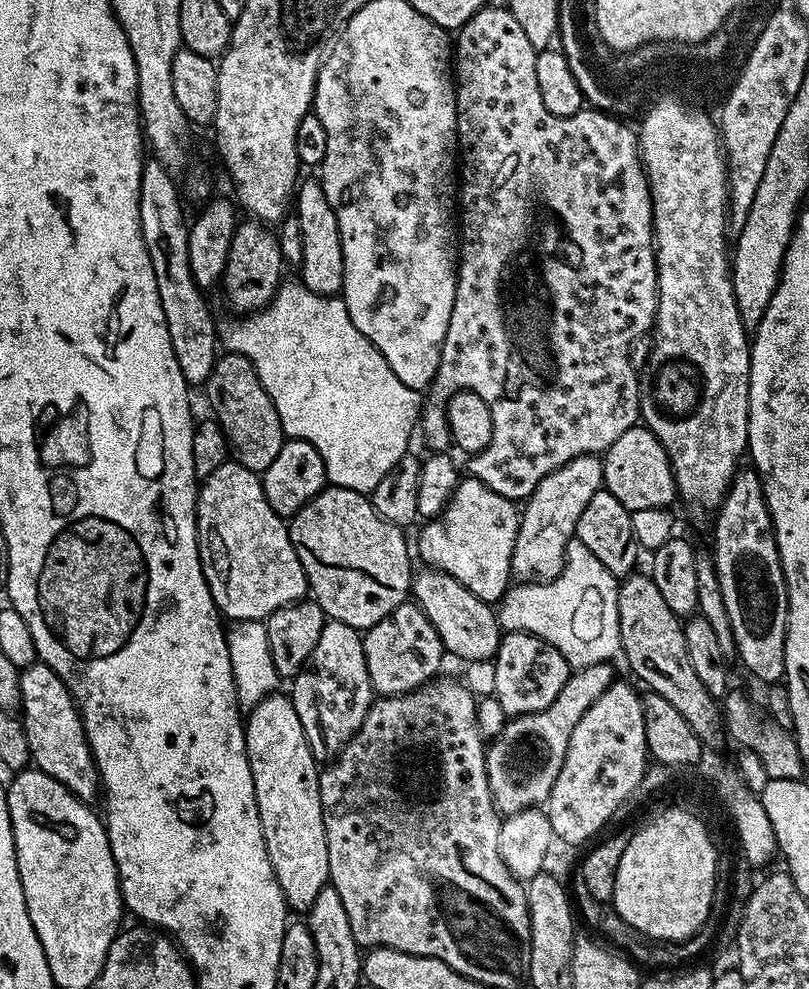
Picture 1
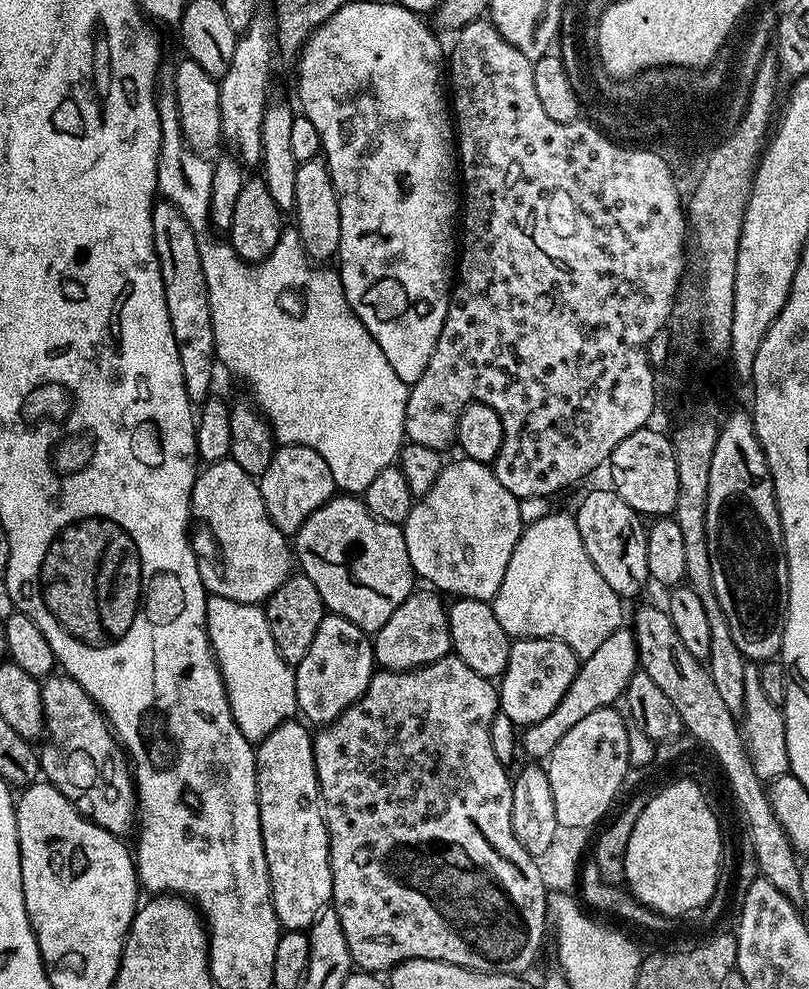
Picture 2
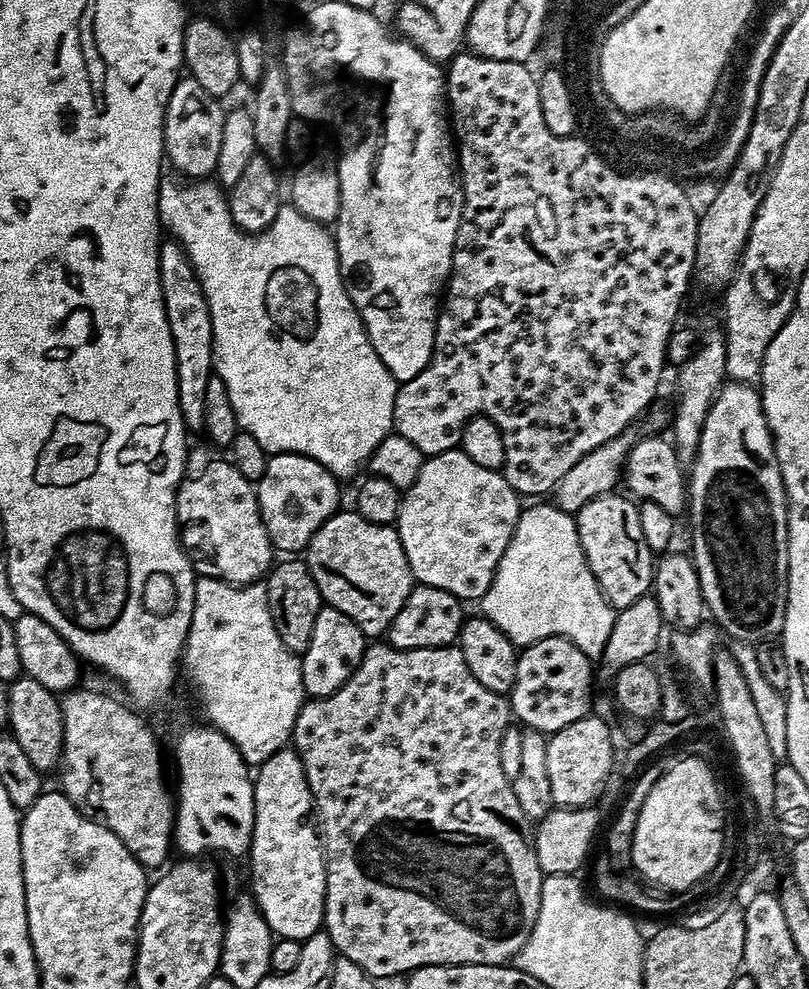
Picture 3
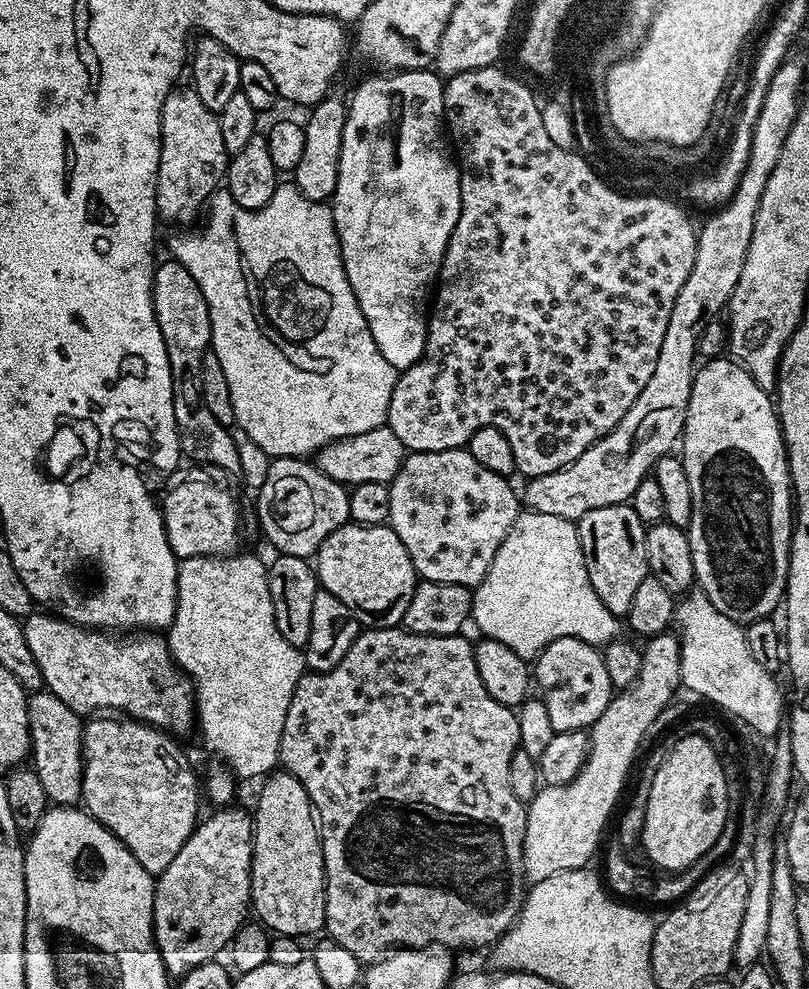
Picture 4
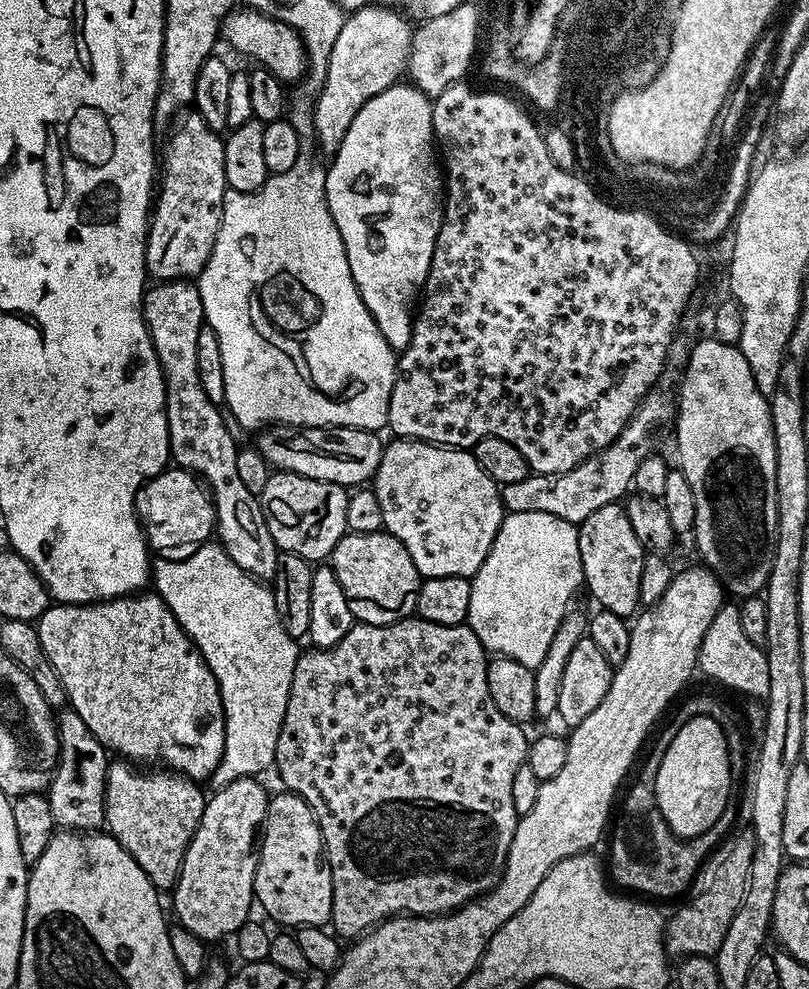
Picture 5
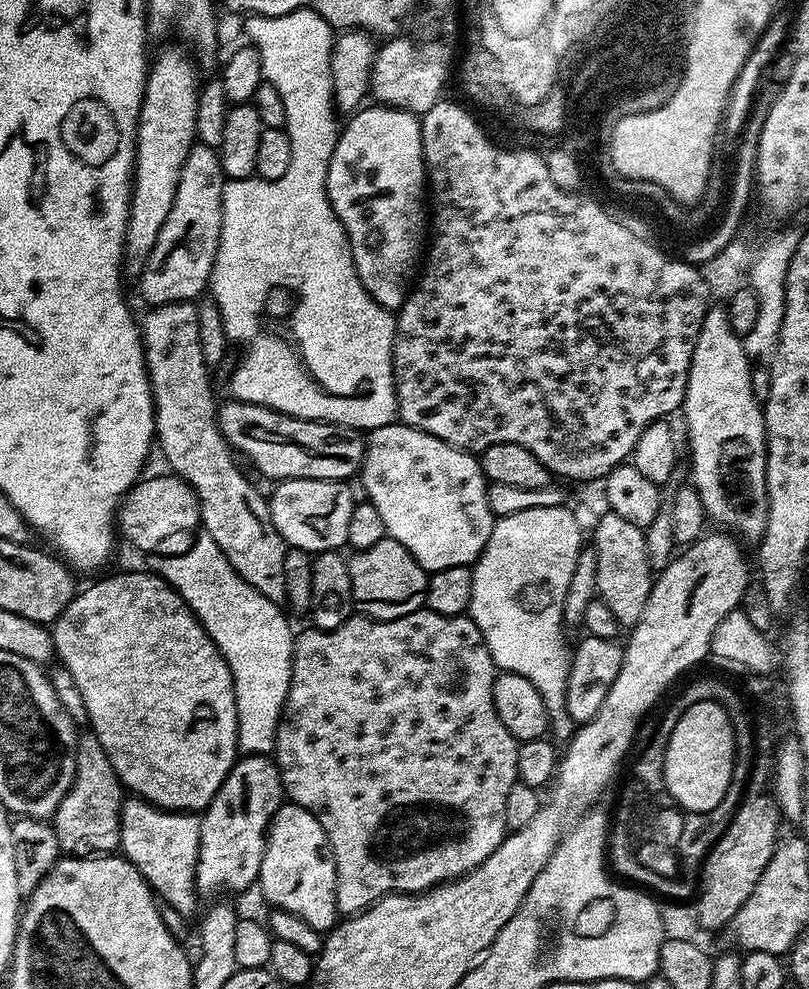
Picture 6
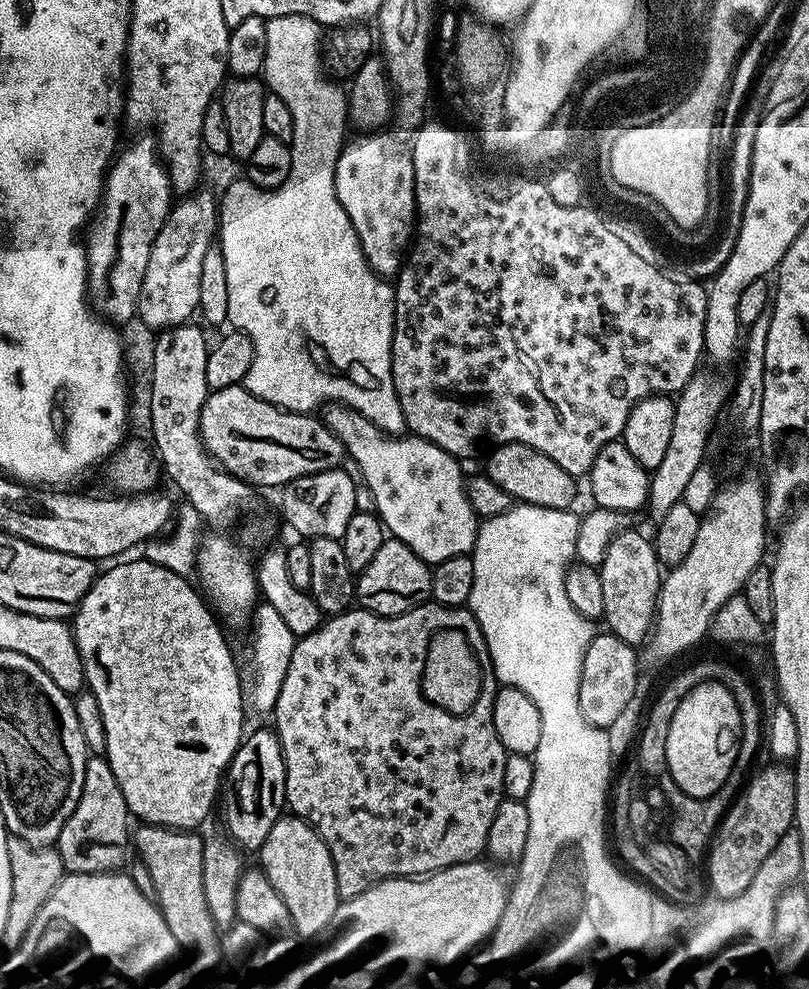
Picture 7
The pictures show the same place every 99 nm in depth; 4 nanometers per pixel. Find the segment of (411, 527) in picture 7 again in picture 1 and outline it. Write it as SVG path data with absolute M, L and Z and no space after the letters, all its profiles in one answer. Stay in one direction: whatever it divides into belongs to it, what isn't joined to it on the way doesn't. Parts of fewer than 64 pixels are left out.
M471 478L461 479L444 511L423 525L425 528L420 532L423 563L450 574L450 578L462 582L470 594L495 605L503 600L513 579L512 551L520 517L517 505L502 494L494 494L490 486Z

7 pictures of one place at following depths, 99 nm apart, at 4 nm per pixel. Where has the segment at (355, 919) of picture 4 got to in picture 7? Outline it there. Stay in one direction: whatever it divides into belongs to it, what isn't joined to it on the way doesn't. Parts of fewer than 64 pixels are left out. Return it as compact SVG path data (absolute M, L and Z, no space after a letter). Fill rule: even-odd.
M425 602L425 603L423 603L423 604L420 604L420 605L419 605L419 606L418 606L418 607L417 607L417 608L412 608L412 609L410 609L410 611L408 611L408 612L403 612L403 613L402 613L402 614L398 614L398 615L397 615L397 616L379 616L379 615L378 615L378 614L374 614L374 613L373 613L373 612L368 612L368 611L366 611L366 610L365 610L365 609L364 609L364 608L362 608L362 607L359 607L359 606L352 606L352 607L349 607L349 609L348 609L348 611L347 611L347 612L338 612L338 613L335 613L335 614L332 614L332 615L329 615L329 616L328 616L328 617L327 617L327 619L325 619L325 620L324 620L324 621L323 621L323 623L321 623L321 625L320 625L320 627L318 627L318 628L316 628L316 629L314 629L314 630L313 630L313 631L312 631L312 632L311 632L311 633L310 633L310 634L306 634L306 635L305 635L305 636L302 636L302 637L299 637L299 639L297 639L297 642L296 642L296 645L295 645L295 646L294 646L294 650L293 650L293 651L292 651L292 653L291 653L291 654L290 654L290 666L286 666L286 678L282 678L282 690L278 690L278 702L277 702L277 703L276 703L276 711L275 711L275 713L274 713L274 721L275 721L275 720L276 720L276 725L274 725L274 731L275 731L275 734L276 734L276 736L277 736L277 738L279 738L279 740L280 740L280 745L281 745L281 746L282 746L282 750L283 750L283 751L284 751L284 765L285 765L285 766L286 766L286 790L285 790L285 791L284 791L284 799L285 799L285 801L286 801L286 808L287 808L287 811L288 811L288 812L289 812L289 813L291 813L291 815L294 815L294 816L299 816L299 817L300 817L300 819L302 819L302 820L306 820L306 821L308 821L308 823L309 823L309 824L311 824L311 825L312 825L312 827L313 827L313 828L315 828L315 830L316 830L316 832L317 832L317 833L318 833L318 834L319 834L319 835L320 835L320 837L321 837L321 838L322 838L322 842L326 842L326 846L327 846L327 847L328 847L328 849L329 849L329 850L330 850L330 858L331 858L331 859L332 859L332 861L333 861L333 862L334 862L334 870L335 870L335 871L336 871L336 881L337 881L337 882L338 882L338 894L339 894L339 895L340 895L340 899L341 899L341 901L345 901L345 900L349 900L349 899L350 899L350 898L354 898L354 897L355 897L355 896L357 896L357 895L358 895L358 894L362 894L362 890L366 890L366 889L367 889L367 888L369 888L369 887L370 887L370 886L374 886L374 885L375 885L375 884L377 884L377 883L378 883L378 881L379 881L379 880L388 880L388 879L389 879L389 878L390 878L390 877L391 877L391 876L427 876L427 875L428 875L428 873L430 873L430 872L437 872L437 871L438 871L438 870L442 870L442 869L443 869L443 868L449 868L449 867L450 867L450 866L454 866L454 865L455 865L455 864L461 864L461 863L462 863L462 862L466 862L466 861L467 861L467 860L474 860L474 859L477 859L477 857L479 857L479 856L480 856L480 855L481 855L481 853L483 853L483 852L484 852L484 851L485 851L485 849L487 849L487 846L488 846L488 835L489 835L489 834L490 834L490 822L494 822L494 810L498 810L498 806L499 806L499 805L500 805L500 802L501 802L501 799L502 799L502 797L503 797L503 796L504 796L504 775L505 775L505 774L506 774L506 758L507 758L507 757L508 757L508 753L507 753L507 752L505 752L505 751L504 751L504 747L503 747L503 746L502 746L502 742L501 742L501 741L500 741L500 739L499 739L499 738L498 738L498 734L497 734L497 733L496 733L496 731L495 731L495 730L494 730L494 726L493 726L493 725L492 725L492 699L494 699L494 697L495 697L495 696L496 696L496 690L497 690L497 687L498 687L498 681L497 681L497 678L496 678L496 676L495 676L495 674L493 674L493 673L492 673L492 659L491 659L491 658L490 658L490 654L489 654L489 653L488 653L488 647L487 647L487 646L486 646L486 642L485 642L485 641L484 641L484 635L483 635L483 634L482 634L482 630L481 630L481 629L480 629L480 627L479 627L479 626L478 626L478 622L477 622L477 621L476 621L476 620L475 620L475 618L474 618L474 617L473 617L473 616L472 616L472 614L471 614L471 611L469 611L469 609L468 609L468 608L467 608L467 607L464 607L464 606L461 606L461 607L459 607L459 608L448 608L448 607L446 607L446 606L445 606L445 605L444 605L444 604L437 604L437 603L435 603L435 602ZM432 636L440 636L440 637L438 637L438 638L437 638L437 640L436 640L436 653L434 653L434 654L433 654L433 656L428 656L428 651L430 651L430 650L431 650L431 648L432 648ZM432 667L436 667L436 668L456 668L456 673L454 673L454 674L453 674L453 676L448 676L448 677L446 677L446 678L445 678L445 680L440 680L440 681L436 681L436 680L432 680L432 681L430 681L430 682L429 682L429 684L428 684L428 680L427 680L427 676L428 676L428 672L427 672L427 668L432 668ZM427 684L428 684L428 688L429 688L429 690L430 690L430 691L432 691L432 692L436 692L436 691L437 691L437 692L436 692L436 696L437 696L437 698L438 698L438 699L440 699L440 700L480 700L480 701L478 701L478 702L477 702L477 704L476 704L476 705L474 705L474 706L473 706L473 708L472 708L472 709L470 709L470 710L469 710L469 712L464 712L464 713L462 713L462 714L461 714L461 716L459 716L459 714L458 714L458 713L456 713L456 712L451 712L451 710L450 710L450 709L448 709L448 708L443 708L443 706L442 706L442 705L440 705L440 704L435 704L435 702L434 702L434 701L432 701L432 700L427 700L427 698L426 698L426 697L424 697L424 687L426 687L426 686L427 686Z

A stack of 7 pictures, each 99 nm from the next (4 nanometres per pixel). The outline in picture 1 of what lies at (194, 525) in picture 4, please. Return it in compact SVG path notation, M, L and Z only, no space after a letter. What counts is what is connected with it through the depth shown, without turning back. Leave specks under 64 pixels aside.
M228 459L214 474L203 477L196 494L196 541L200 547L200 565L216 607L229 621L267 621L274 610L295 604L309 595L308 579L290 542L285 517L276 513L264 493L264 481L255 472Z

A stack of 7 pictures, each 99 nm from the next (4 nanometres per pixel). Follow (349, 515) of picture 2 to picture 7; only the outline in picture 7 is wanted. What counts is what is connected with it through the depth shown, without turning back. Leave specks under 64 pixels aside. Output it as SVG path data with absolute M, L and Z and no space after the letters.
M388 538L385 539L382 546L378 546L378 554L374 554L370 566L366 566L358 573L355 582L355 599L358 601L359 607L379 616L397 616L410 611L412 608L417 608L431 597L432 568L425 560L418 558L418 554L414 554L414 550L410 550L410 546L406 546L398 539Z

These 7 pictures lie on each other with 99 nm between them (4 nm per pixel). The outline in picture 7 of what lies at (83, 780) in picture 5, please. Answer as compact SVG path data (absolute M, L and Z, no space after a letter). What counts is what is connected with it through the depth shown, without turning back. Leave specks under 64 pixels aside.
M89 755L78 806L74 806L74 814L66 818L66 826L62 826L54 845L60 852L65 873L115 872L123 869L128 852L130 856L128 820L130 813L126 798L122 798L122 786L118 786L118 778L114 778L110 762L103 755Z

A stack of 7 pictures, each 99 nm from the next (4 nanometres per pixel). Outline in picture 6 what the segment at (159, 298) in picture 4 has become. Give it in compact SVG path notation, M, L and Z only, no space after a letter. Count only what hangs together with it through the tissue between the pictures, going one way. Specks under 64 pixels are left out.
M181 302L178 304L158 304L147 309L144 320L142 316L142 339L144 342L144 361L148 364L148 381L152 384L152 404L156 407L156 435L158 448L164 451L164 456L168 459L168 464L175 475L181 476L186 483L196 492L196 497L200 503L200 522L203 531L210 534L210 538L214 538L214 542L218 542L218 550L222 550L222 554L226 554L228 559L227 567L236 571L246 582L250 582L250 586L254 586L254 590L258 590L258 594L262 594L266 598L280 602L284 600L284 579L282 578L282 558L286 551L284 539L278 534L278 530L274 526L274 522L270 518L270 510L265 493L260 493L246 477L240 473L238 465L232 461L234 457L233 449L228 447L227 440L224 439L220 432L218 423L218 400L212 397L212 384L208 381L210 369L208 363L202 358L202 342L198 342L198 314L196 313L197 305L192 302Z

